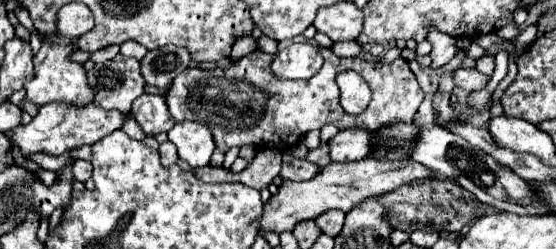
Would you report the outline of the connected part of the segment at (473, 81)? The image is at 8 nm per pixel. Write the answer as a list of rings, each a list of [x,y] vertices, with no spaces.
[[[458,69],[454,75],[456,75],[456,85],[466,91],[480,91],[490,81],[488,75],[482,75],[476,69]]]

